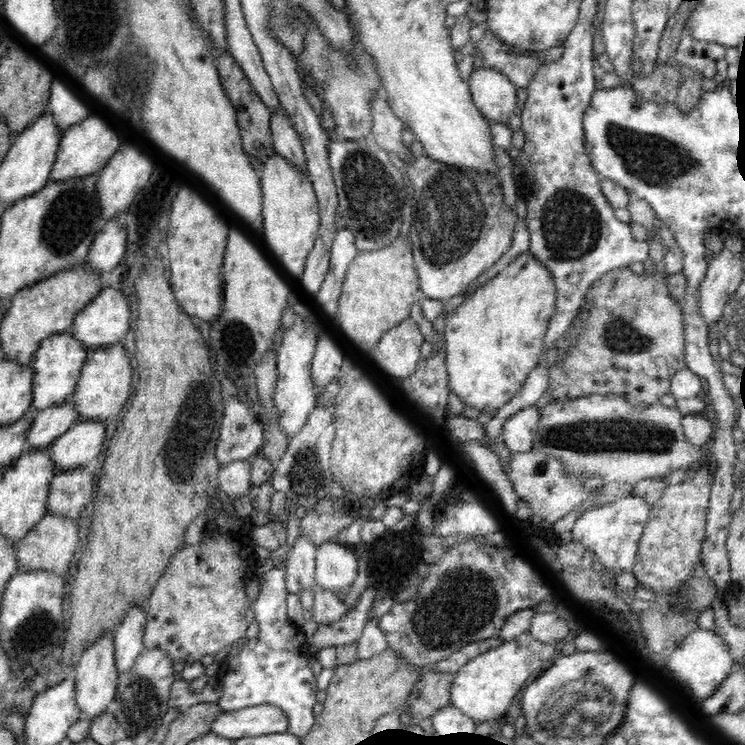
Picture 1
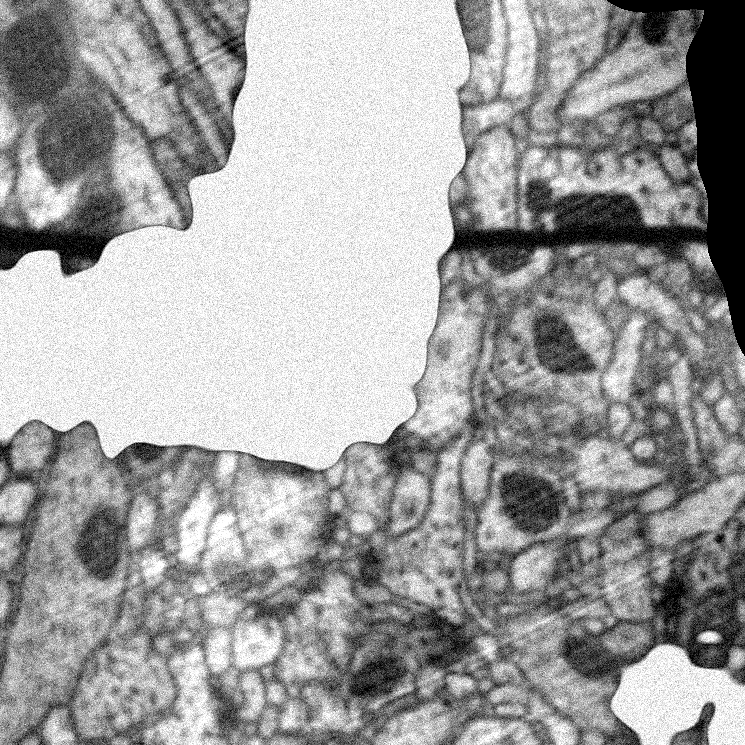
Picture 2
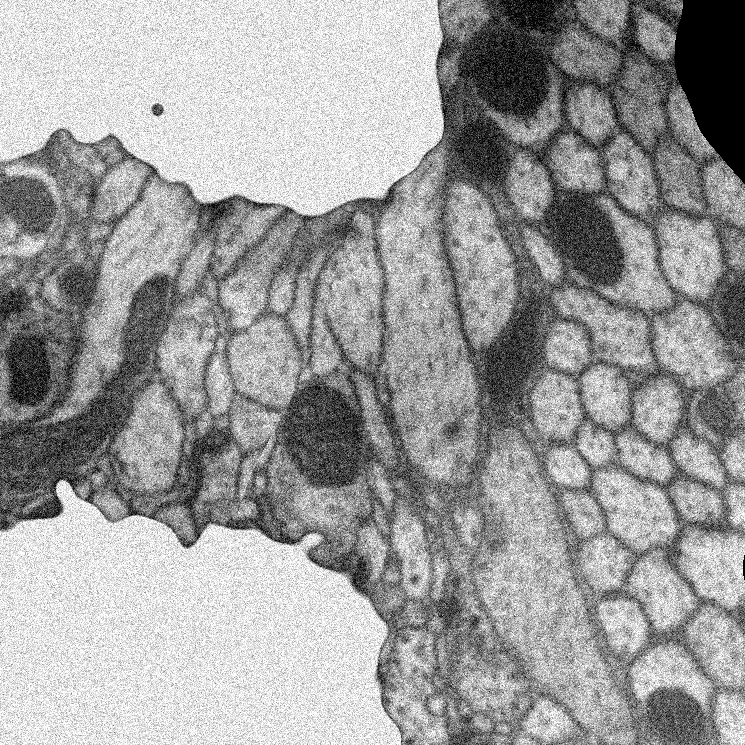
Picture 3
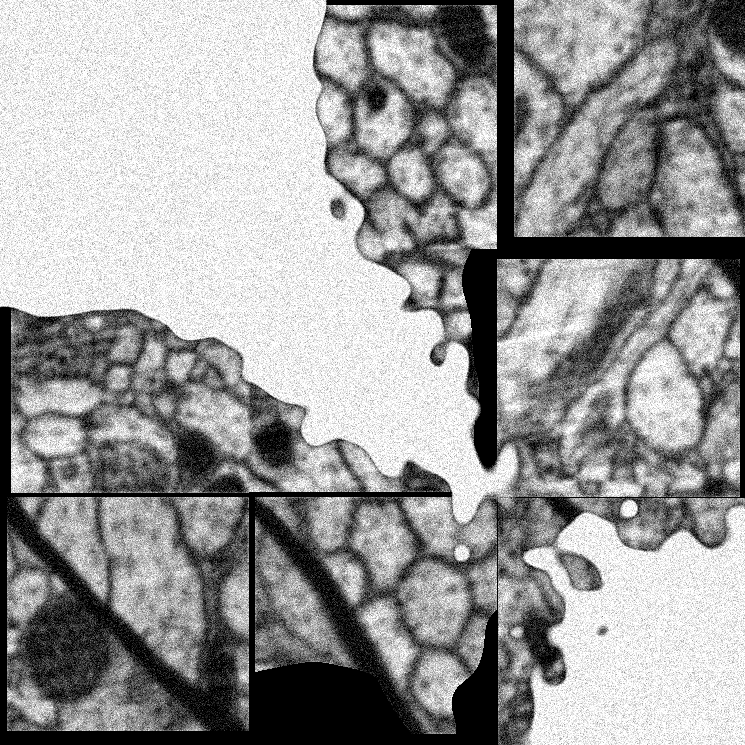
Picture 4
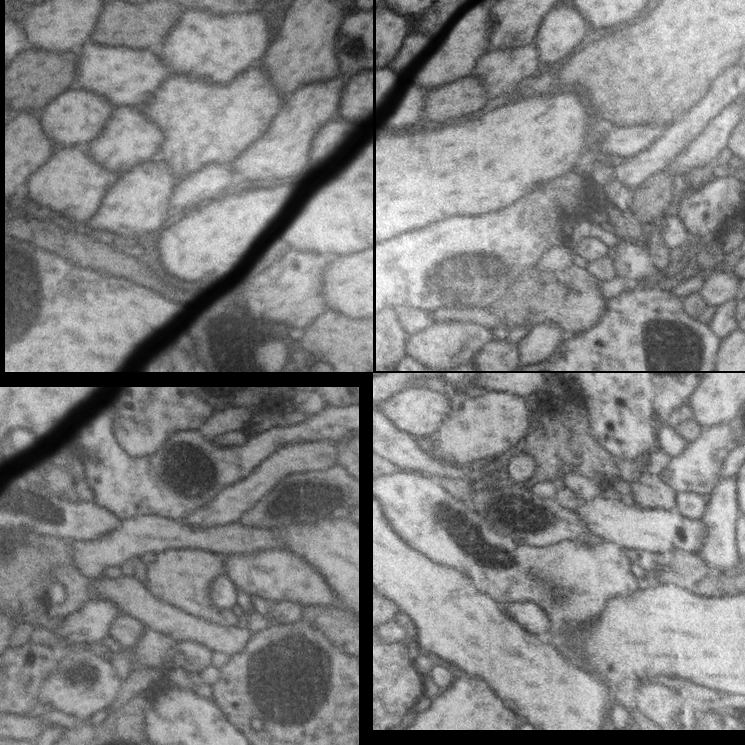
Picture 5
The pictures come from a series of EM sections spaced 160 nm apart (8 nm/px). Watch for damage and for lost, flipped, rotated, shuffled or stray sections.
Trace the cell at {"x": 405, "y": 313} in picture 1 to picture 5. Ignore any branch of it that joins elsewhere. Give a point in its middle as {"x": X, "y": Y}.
{"x": 364, "y": 351}

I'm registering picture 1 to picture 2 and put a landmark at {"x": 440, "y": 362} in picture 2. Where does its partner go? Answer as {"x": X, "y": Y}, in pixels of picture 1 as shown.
{"x": 493, "y": 349}

